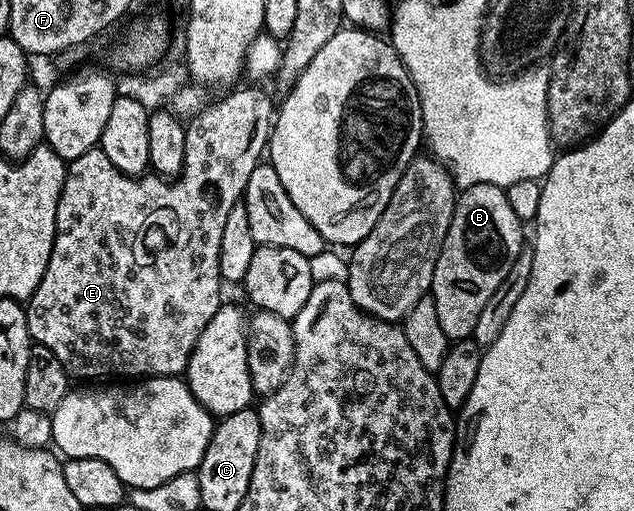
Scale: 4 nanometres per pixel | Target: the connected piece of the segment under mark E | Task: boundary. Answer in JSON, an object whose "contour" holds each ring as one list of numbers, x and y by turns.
{"contour":[[247,85,251,87,236,86,236,91,228,90,227,96,217,103,208,102,206,107,186,124,185,133,185,165,179,176,171,182,154,174,147,173,142,177,126,175,105,157,101,149,81,153,81,157,67,163,67,176,61,197,57,201,57,221,55,222,55,240,53,249,49,253,49,265,41,277,41,285,26,300,27,332,38,346,49,349,57,361,67,370,68,376,75,375,79,381,99,381,102,375,131,375,127,377,154,377,157,375,170,375,179,377,186,372,187,362,197,345,197,337,201,337,201,329,209,325,213,313,221,306,219,299,219,258,221,257,221,232,225,230,225,221,229,218,229,209,240,202,243,190,247,187,249,173,264,158,269,147,273,120,277,114,276,104,262,91,262,86]]}

